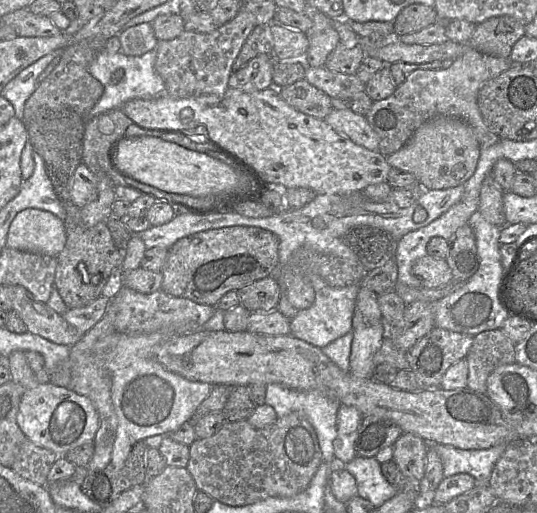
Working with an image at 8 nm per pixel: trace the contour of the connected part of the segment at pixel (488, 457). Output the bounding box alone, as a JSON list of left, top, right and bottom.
[430,443,509,483]

